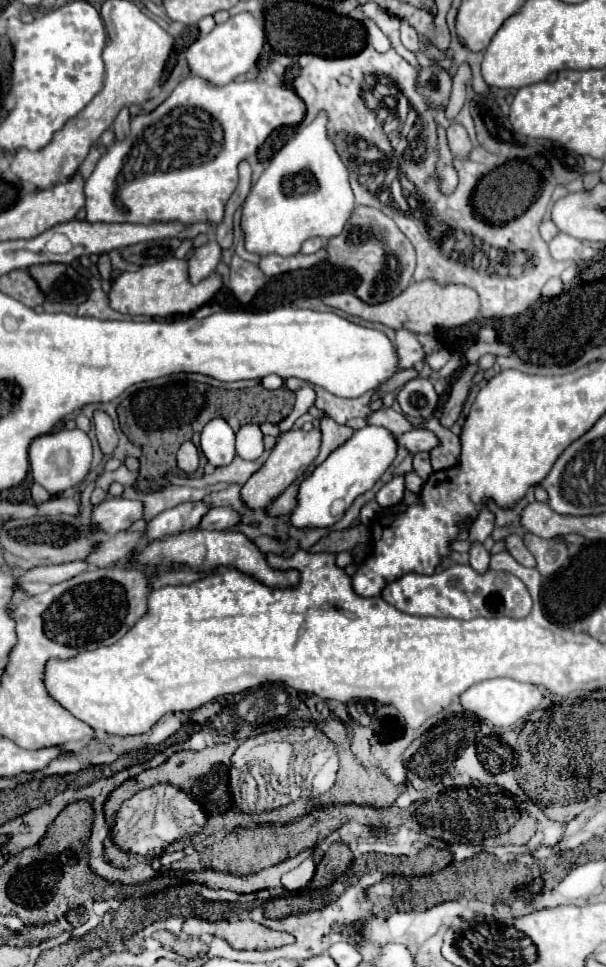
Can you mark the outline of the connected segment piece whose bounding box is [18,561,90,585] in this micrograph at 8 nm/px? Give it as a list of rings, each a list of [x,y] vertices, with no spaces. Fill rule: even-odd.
[[[72,561],[72,563],[64,563],[64,565],[54,565],[54,567],[36,567],[32,571],[24,571],[18,579],[18,583],[26,583],[26,581],[36,581],[36,583],[60,583],[66,579],[72,579],[74,575],[86,571],[90,565],[86,561]]]

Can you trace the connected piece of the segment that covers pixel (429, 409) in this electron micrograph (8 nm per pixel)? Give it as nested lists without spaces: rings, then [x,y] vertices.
[[[412,379],[398,393],[398,403],[404,415],[412,419],[430,419],[438,409],[438,393],[428,379]]]

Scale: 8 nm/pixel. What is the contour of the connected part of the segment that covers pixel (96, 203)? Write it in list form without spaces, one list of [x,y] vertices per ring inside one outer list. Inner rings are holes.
[[[188,77],[184,79],[174,91],[172,95],[152,113],[148,115],[138,115],[132,119],[130,123],[130,135],[124,141],[116,141],[114,145],[108,147],[106,155],[100,157],[96,169],[92,171],[92,175],[86,179],[84,183],[84,193],[86,193],[86,221],[88,223],[156,223],[156,221],[182,221],[182,223],[200,223],[200,221],[210,221],[214,225],[218,225],[224,217],[224,203],[228,201],[228,197],[234,193],[236,185],[238,185],[238,165],[240,161],[248,159],[258,151],[258,147],[268,139],[268,135],[278,129],[278,127],[296,127],[302,123],[306,115],[304,109],[304,101],[286,85],[268,85],[264,81],[232,81],[228,85],[208,85],[208,81],[204,81],[202,77]]]

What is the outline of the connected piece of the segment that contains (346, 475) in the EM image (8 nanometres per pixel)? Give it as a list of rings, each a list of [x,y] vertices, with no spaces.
[[[366,425],[364,429],[356,431],[350,441],[334,449],[330,457],[314,469],[312,477],[308,477],[300,485],[298,505],[290,517],[292,525],[330,527],[332,523],[336,523],[358,495],[372,489],[372,485],[392,465],[396,453],[398,453],[398,441],[392,431],[374,425]]]

